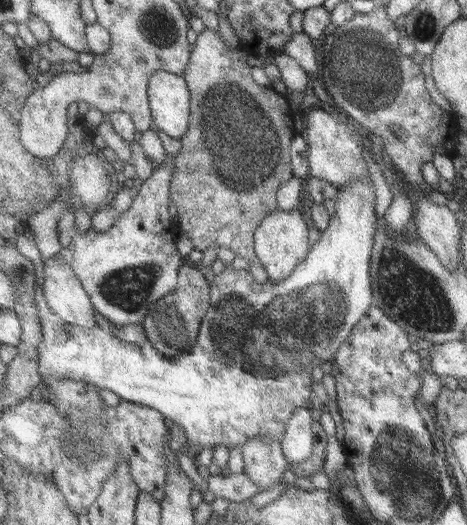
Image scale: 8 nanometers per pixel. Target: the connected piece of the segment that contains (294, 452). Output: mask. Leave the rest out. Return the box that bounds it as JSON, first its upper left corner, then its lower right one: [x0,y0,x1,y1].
[280,407,312,467]

